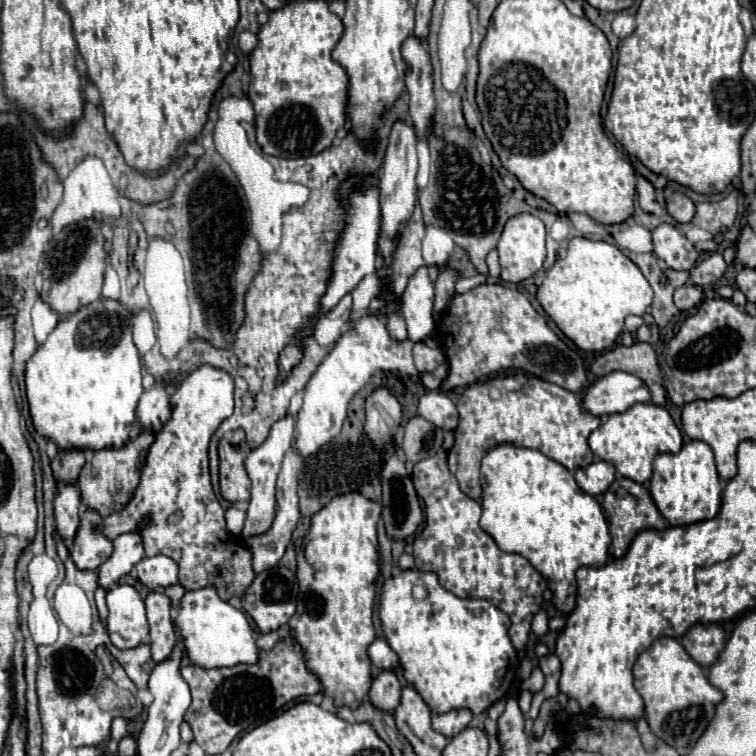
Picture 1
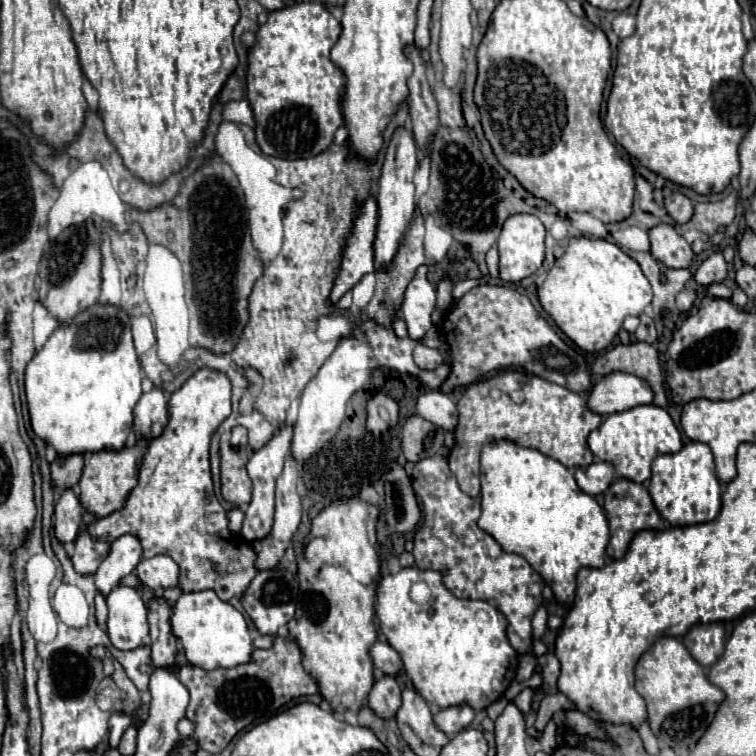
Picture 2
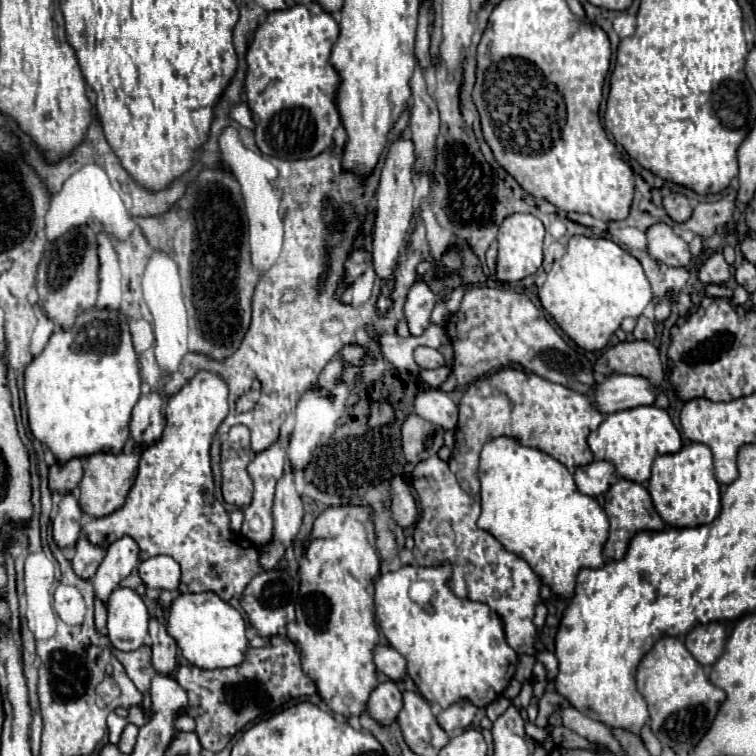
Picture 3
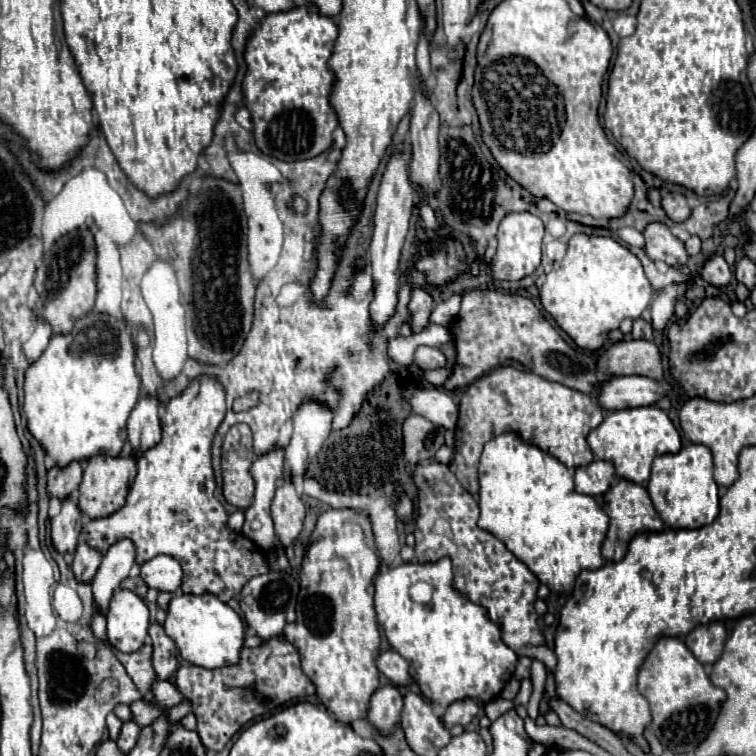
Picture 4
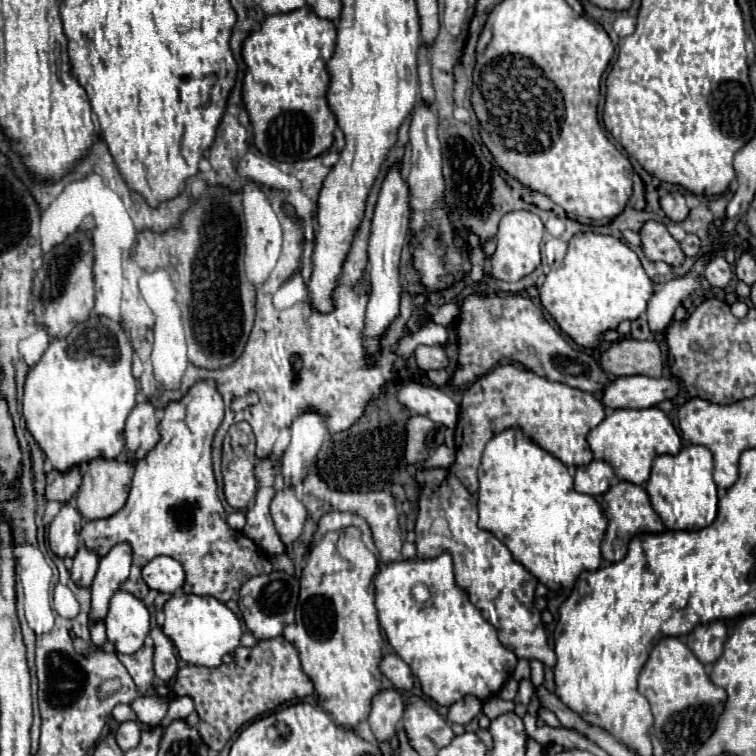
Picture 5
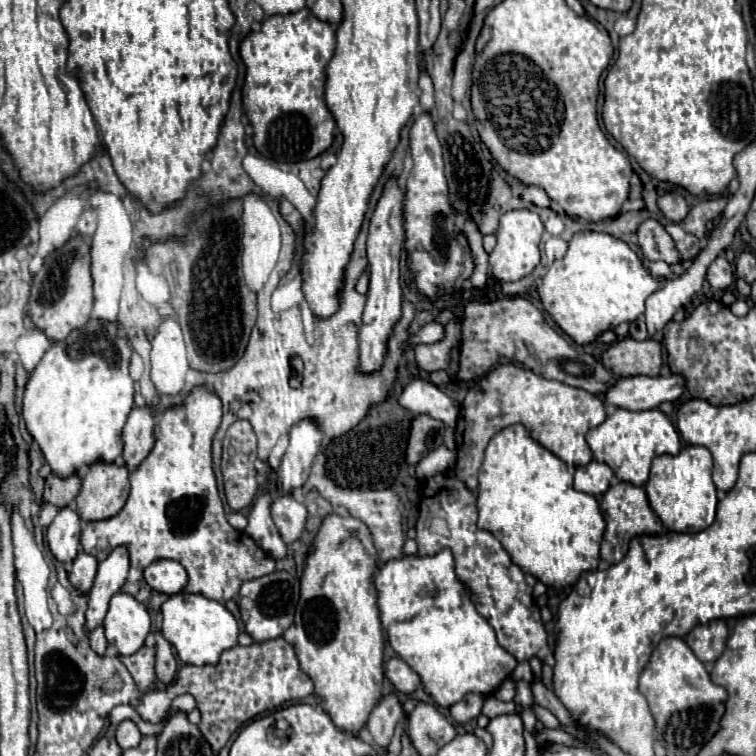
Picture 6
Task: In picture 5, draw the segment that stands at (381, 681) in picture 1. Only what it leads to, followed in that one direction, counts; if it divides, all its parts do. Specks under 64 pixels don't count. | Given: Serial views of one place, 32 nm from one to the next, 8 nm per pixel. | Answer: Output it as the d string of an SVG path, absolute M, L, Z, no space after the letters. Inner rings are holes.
M388 688L388 690L380 690L374 696L368 724L376 740L390 740L394 736L394 730L402 718L402 712L404 712L404 702L398 690Z

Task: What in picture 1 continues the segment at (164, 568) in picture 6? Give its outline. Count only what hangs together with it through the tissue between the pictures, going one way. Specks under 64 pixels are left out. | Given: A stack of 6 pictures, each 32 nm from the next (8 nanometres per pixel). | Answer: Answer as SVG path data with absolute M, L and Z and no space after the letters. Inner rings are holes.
M164 554L142 558L136 564L136 576L150 590L166 588L178 582L178 564Z

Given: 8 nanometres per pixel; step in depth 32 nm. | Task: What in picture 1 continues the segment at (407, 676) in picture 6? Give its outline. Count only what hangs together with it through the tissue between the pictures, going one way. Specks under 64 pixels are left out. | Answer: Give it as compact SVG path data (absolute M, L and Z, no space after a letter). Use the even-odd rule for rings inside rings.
M376 638L370 646L368 646L368 658L372 660L372 664L378 668L378 670L384 670L384 668L396 668L398 666L398 656L396 652L388 646L386 640L382 638Z

